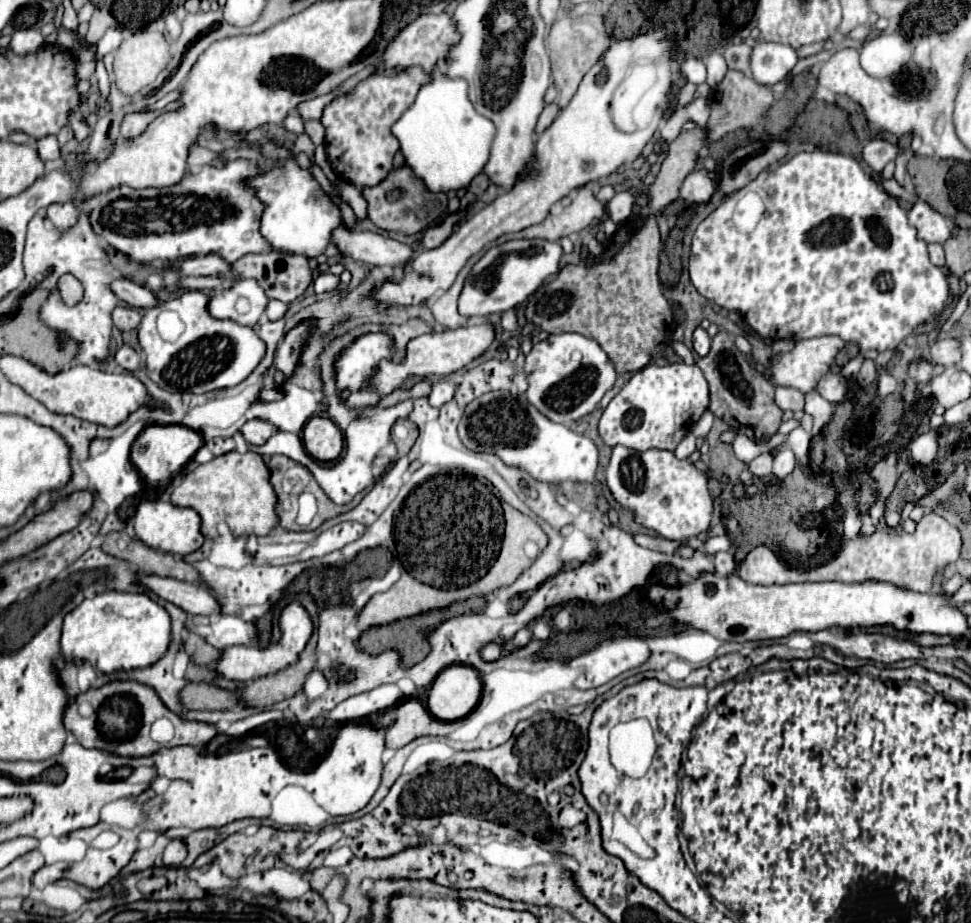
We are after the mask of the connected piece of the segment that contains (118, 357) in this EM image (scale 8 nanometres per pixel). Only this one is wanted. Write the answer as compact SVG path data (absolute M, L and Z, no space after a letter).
M121 345L115 353L115 361L125 369L125 371L137 371L141 365L139 355L129 347L129 345Z

